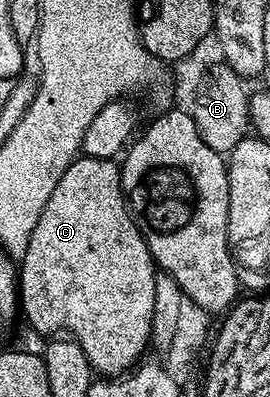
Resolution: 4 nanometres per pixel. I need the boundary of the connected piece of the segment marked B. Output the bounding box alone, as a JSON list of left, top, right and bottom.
[174,61,250,155]

